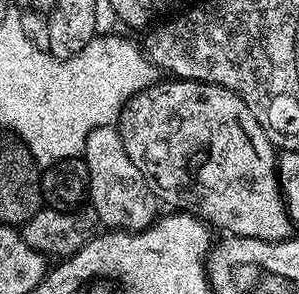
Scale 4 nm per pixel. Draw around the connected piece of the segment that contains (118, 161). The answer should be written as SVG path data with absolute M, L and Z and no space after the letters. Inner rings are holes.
M114 126L93 129L85 140L82 156L88 167L88 204L96 211L98 222L107 229L137 232L148 229L156 220L159 202L150 185L132 163Z

